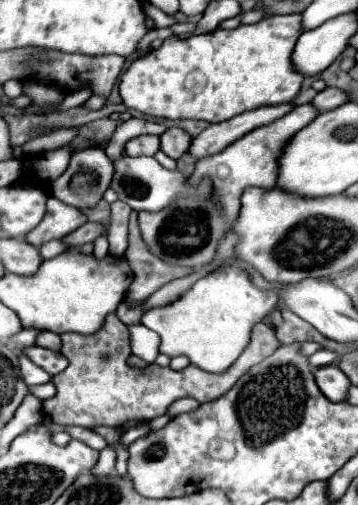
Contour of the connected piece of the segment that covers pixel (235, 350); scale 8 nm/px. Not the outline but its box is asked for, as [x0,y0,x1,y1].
[141,266,277,372]

